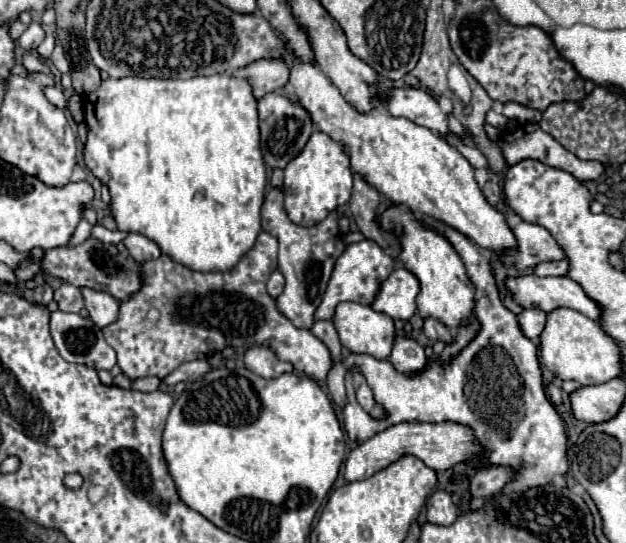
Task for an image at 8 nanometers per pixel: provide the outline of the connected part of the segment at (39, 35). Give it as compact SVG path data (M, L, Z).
M31 22L17 42L23 50L35 50L43 42L43 38L45 38L45 32L41 28L41 22Z

